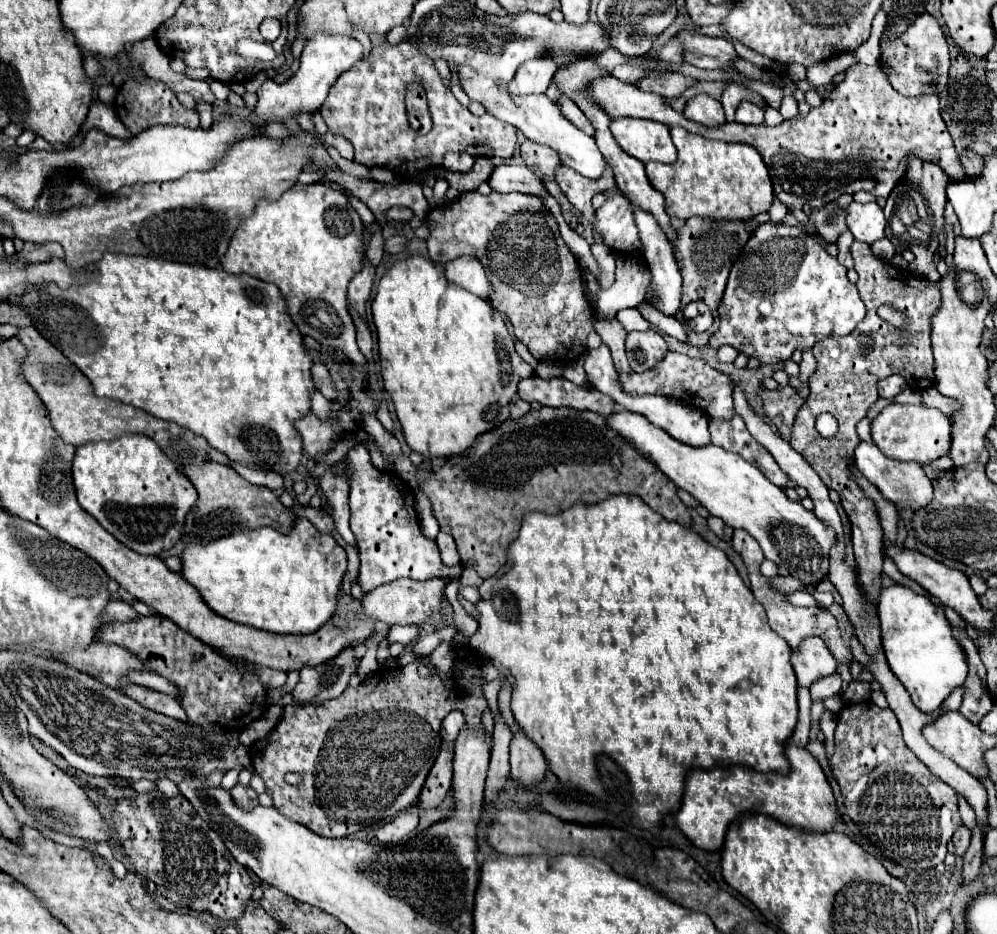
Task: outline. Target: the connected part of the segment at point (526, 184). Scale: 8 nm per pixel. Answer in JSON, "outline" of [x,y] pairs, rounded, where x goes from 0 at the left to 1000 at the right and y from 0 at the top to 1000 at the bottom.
{"outline":[[[497,178],[489,191],[489,197],[495,206],[524,206],[546,210],[546,197],[528,180],[528,178]]]}

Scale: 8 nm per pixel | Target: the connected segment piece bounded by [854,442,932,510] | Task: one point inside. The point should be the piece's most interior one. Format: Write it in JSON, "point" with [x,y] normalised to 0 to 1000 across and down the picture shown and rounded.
{"point":[906,517]}

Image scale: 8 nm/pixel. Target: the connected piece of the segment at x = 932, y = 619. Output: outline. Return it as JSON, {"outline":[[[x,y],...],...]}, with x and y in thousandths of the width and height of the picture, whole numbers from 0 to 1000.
{"outline":[[[897,625],[883,634],[881,662],[885,672],[887,698],[895,719],[909,734],[921,760],[939,760],[955,743],[957,737],[967,732],[971,724],[967,694],[957,683],[947,653],[933,640],[919,636],[915,630]]]}

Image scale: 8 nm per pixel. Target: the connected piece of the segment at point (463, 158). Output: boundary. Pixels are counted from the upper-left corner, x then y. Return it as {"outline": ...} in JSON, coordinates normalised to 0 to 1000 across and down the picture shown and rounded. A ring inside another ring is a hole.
{"outline":[[[447,165],[443,178],[449,184],[471,184],[475,178],[475,169],[471,165]]]}

